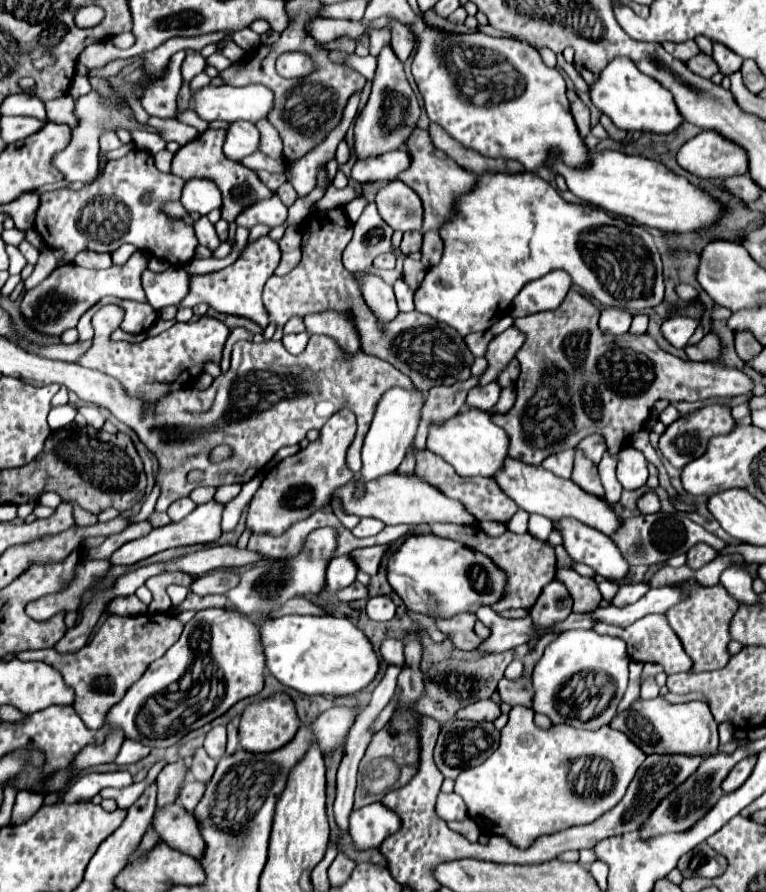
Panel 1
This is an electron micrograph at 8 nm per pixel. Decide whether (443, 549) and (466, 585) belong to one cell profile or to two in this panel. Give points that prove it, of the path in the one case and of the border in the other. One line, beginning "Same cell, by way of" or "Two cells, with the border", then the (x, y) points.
Same cell, by way of (450, 571)

